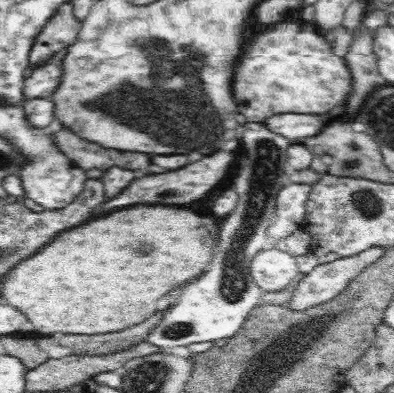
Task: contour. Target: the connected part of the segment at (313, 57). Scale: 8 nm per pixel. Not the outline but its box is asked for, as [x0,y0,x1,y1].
[233,22,352,123]

